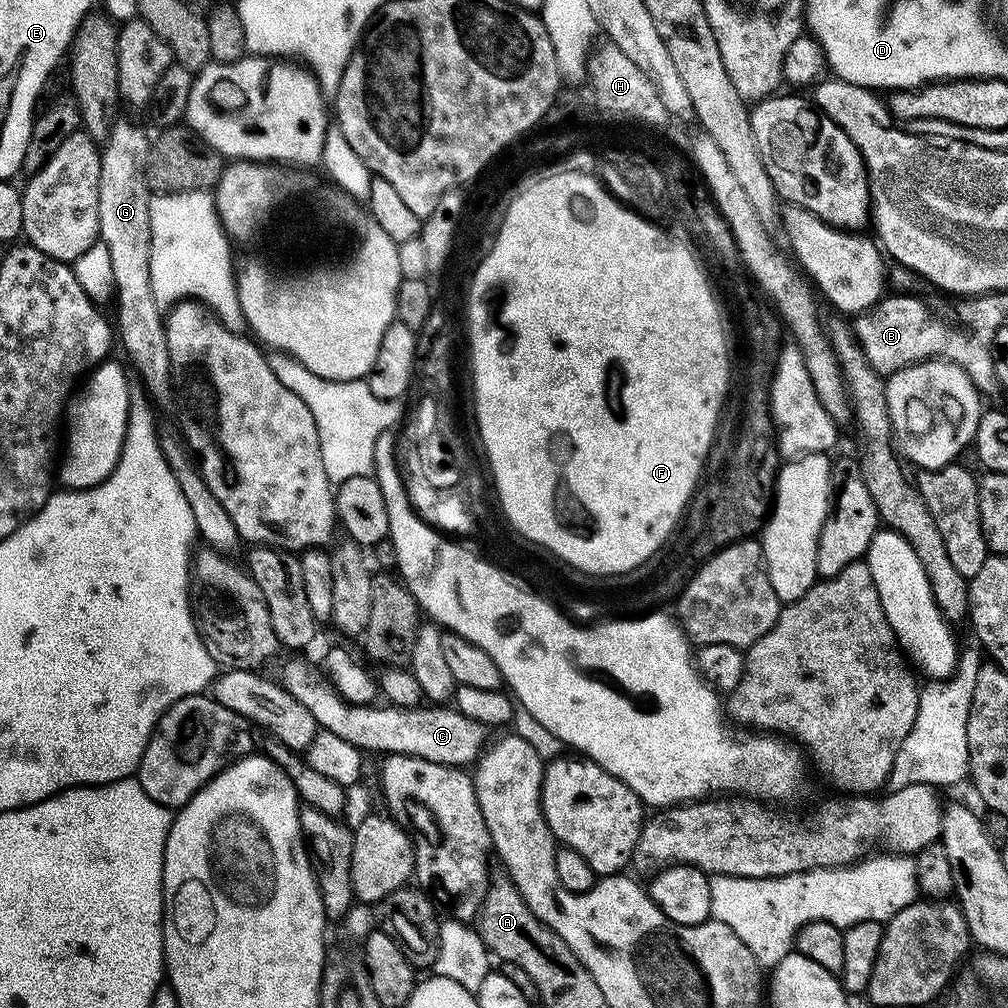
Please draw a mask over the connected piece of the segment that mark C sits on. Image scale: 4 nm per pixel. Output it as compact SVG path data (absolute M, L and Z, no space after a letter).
M296 664L282 679L287 688L310 714L314 714L317 725L325 732L338 734L346 742L368 752L384 752L383 754L399 754L417 756L426 762L447 764L449 766L475 765L485 751L484 739L490 736L489 729L474 722L474 718L466 718L466 714L456 711L452 706L421 706L418 708L402 708L395 706L365 706L352 704L342 697L334 687L323 680L312 680L308 668L304 664Z

